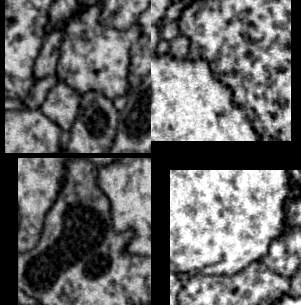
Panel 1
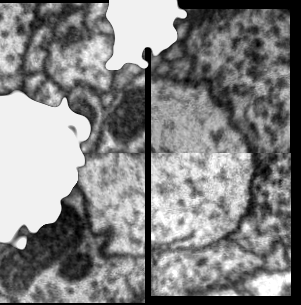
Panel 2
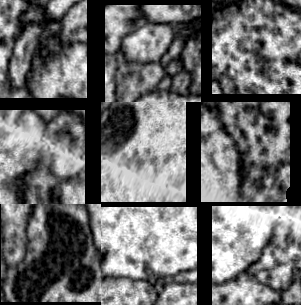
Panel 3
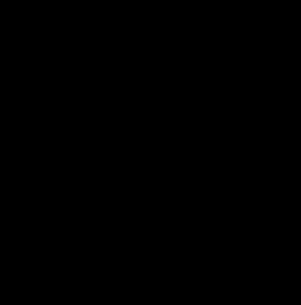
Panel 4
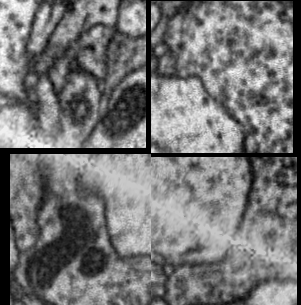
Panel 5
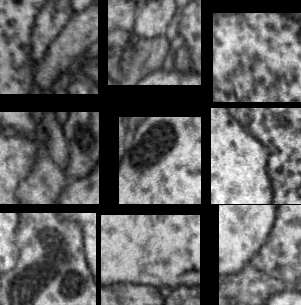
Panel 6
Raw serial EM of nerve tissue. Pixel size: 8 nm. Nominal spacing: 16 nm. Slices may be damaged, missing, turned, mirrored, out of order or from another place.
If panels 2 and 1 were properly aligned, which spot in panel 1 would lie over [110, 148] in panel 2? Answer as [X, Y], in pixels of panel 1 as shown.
[122, 148]

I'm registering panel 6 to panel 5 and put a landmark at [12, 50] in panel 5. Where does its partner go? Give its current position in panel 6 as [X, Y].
[12, 59]

